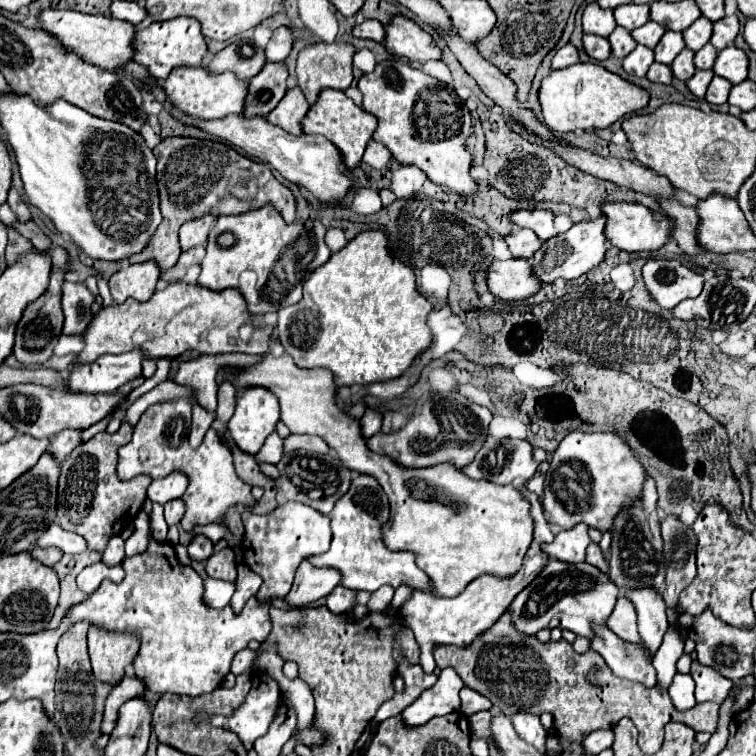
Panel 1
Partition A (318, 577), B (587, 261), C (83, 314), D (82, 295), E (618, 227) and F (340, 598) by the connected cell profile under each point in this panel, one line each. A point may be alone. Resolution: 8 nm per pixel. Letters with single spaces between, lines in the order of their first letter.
A
B
C D
E
F

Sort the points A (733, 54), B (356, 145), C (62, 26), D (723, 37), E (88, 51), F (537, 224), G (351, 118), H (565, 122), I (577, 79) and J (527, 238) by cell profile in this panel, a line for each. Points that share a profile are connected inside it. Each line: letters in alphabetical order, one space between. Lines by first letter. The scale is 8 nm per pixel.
A
B G
C E
D
F
H I
J

